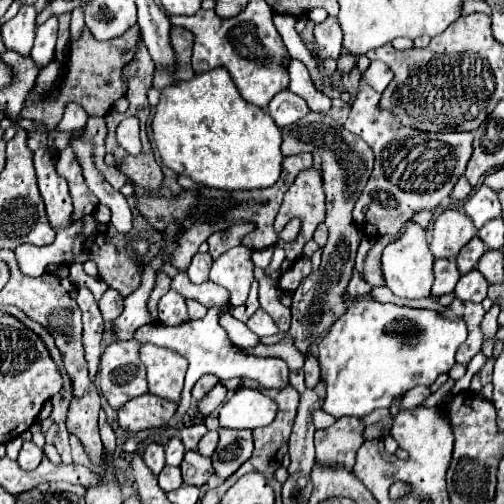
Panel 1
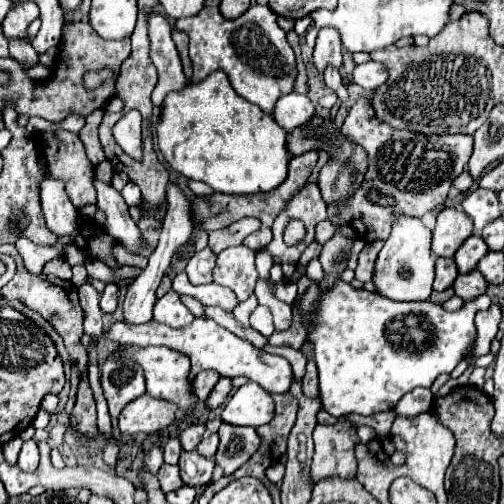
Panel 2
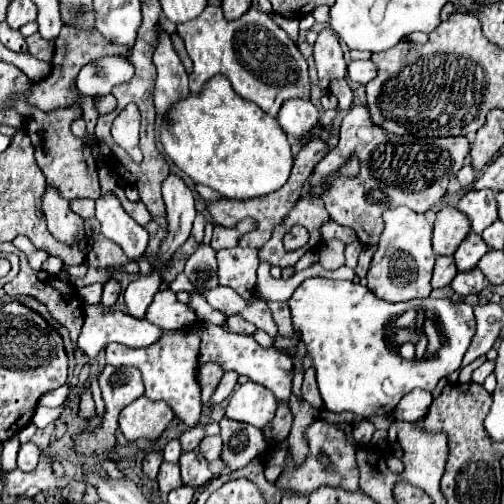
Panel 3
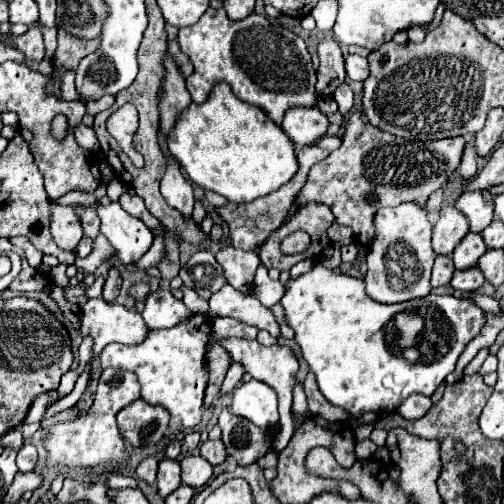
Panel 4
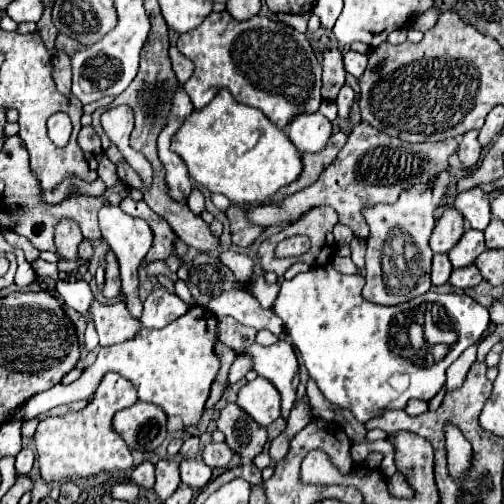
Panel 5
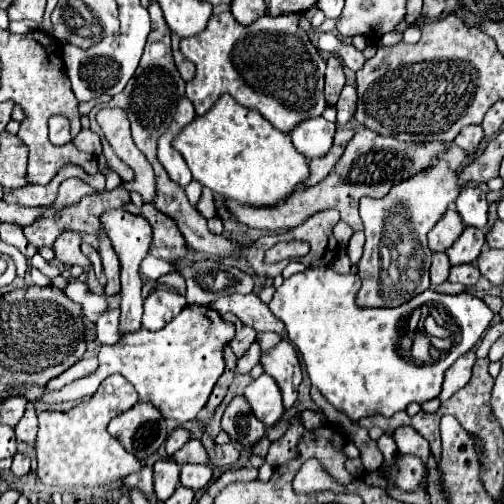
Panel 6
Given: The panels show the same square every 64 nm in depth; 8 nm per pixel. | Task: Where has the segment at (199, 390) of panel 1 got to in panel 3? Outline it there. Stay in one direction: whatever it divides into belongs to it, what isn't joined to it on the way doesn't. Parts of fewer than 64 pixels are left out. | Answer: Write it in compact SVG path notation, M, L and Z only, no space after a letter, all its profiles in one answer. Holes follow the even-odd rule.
M202 364L200 366L200 372L198 372L198 380L200 380L200 388L202 388L202 402L208 404L214 390L216 390L216 384L220 382L224 374L224 368L220 368L220 364Z

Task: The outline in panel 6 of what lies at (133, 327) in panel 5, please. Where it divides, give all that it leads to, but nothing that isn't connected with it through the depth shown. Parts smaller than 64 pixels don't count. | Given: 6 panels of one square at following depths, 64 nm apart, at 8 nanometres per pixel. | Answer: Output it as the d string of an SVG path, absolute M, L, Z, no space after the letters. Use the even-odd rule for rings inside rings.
M110 308L108 312L104 312L98 322L96 322L96 332L98 332L98 340L102 344L116 344L120 340L120 330L118 330L118 308Z

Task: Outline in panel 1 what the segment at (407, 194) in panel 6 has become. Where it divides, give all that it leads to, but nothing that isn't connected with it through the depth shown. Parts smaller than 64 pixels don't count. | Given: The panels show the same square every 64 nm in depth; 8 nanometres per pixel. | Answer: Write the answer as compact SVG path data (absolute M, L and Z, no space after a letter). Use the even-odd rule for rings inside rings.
M406 222L396 240L392 240L382 252L382 276L386 286L392 290L394 296L414 300L430 296L430 288L434 282L434 256L428 248L428 232L416 222Z

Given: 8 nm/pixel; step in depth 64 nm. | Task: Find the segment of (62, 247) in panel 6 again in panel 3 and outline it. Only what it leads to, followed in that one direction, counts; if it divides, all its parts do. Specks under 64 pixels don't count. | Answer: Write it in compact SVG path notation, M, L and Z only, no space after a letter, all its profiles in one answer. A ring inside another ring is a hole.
M50 186L46 188L44 200L42 200L42 210L48 220L48 230L50 234L62 242L62 244L76 244L84 236L84 224L78 214L74 214L68 206L68 200L60 198L56 190Z

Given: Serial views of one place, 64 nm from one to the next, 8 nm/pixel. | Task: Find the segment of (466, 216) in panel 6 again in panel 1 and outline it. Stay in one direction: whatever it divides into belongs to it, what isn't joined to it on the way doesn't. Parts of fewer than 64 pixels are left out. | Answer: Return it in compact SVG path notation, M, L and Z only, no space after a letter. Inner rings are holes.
M480 186L470 198L466 198L466 202L462 204L464 212L472 218L474 226L480 230L488 220L498 218L500 216L500 202L498 202L498 194L488 188L488 186Z

